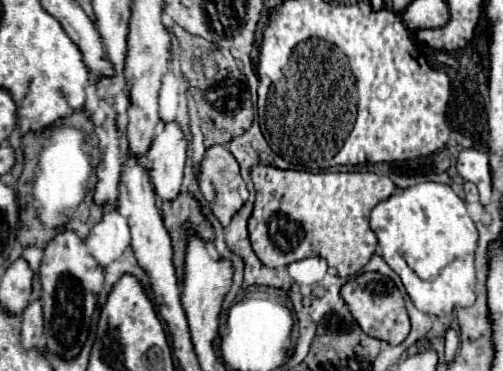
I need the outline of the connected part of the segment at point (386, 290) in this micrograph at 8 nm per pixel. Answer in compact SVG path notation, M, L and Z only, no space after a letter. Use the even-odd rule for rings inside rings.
M362 272L356 278L348 280L340 288L340 296L344 298L348 310L352 312L352 316L356 318L356 322L360 324L360 328L368 336L384 340L388 344L400 344L408 336L408 332L410 332L410 320L408 320L408 312L404 308L404 300L406 306L406 300L410 300L410 297L401 279L400 286L398 286L394 280L392 282L388 276L382 276L378 272ZM398 289L402 294L398 292ZM402 295L404 298L402 298Z

